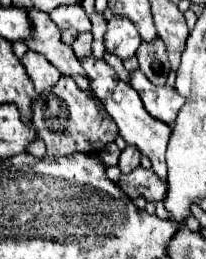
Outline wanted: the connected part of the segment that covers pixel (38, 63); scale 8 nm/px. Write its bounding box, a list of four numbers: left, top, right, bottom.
[21,52,61,94]

